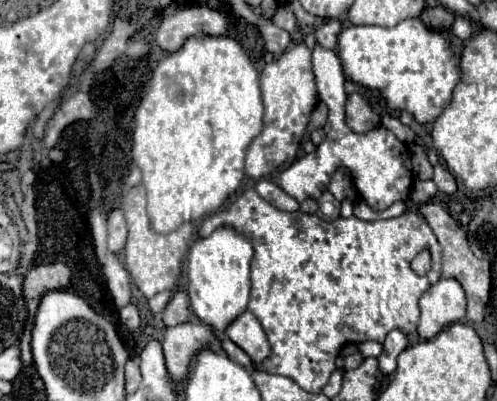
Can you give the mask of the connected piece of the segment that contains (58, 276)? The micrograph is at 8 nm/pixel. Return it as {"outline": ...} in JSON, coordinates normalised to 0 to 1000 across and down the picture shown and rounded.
{"outline":[[[105,656],[105,661],[64,666],[56,676],[56,686],[48,691],[48,751],[52,751],[56,791],[52,791],[40,870],[44,870],[44,900],[52,910],[64,905],[60,830],[64,830],[64,805],[68,805],[68,786],[72,786],[80,741],[93,726],[105,726],[105,721],[133,721],[137,706],[141,706],[141,671],[129,656]]]}

